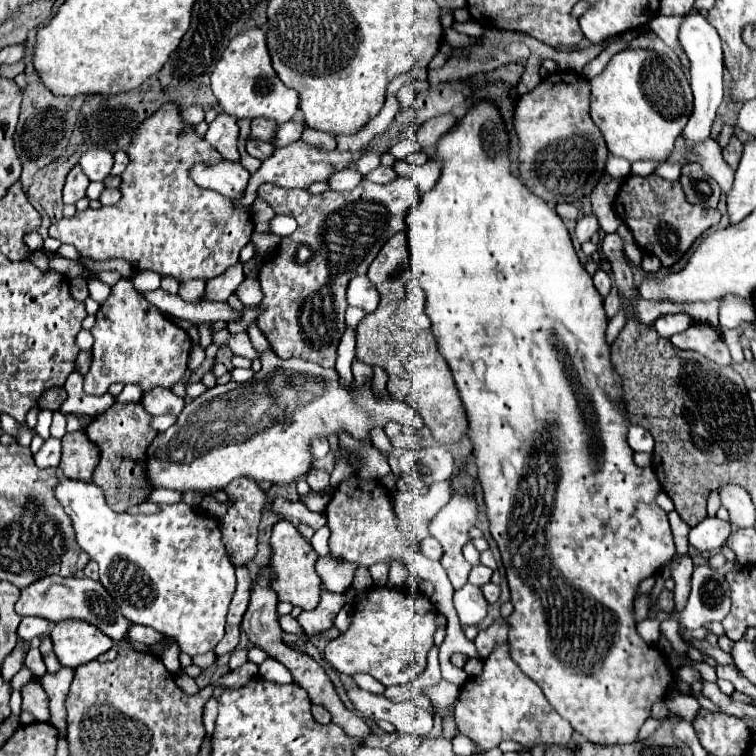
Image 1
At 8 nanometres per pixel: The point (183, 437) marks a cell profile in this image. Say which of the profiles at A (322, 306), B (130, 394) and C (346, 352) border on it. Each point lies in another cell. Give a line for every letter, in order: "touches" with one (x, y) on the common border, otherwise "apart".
A: touches (288, 358)
B: apart
C: touches (340, 378)

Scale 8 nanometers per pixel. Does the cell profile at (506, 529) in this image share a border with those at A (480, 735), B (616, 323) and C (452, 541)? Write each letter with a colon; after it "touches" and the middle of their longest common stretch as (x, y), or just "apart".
A: touches (540, 688)
B: touches (605, 334)
C: touches (478, 478)

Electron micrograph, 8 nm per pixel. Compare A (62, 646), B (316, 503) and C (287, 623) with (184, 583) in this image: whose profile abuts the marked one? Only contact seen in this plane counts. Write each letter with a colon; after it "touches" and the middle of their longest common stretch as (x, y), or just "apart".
A: apart
B: apart
C: apart

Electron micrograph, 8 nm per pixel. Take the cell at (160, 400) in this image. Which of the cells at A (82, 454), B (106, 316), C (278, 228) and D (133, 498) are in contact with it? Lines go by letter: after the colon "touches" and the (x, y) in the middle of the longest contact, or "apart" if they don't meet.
A: apart
B: touches (156, 387)
C: apart
D: touches (145, 408)

